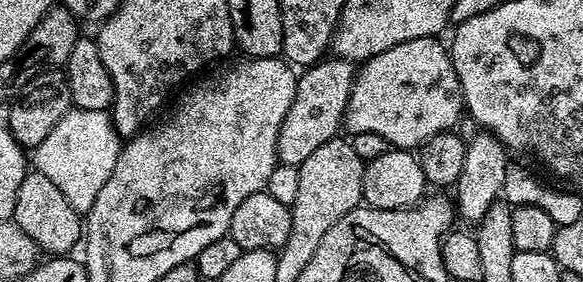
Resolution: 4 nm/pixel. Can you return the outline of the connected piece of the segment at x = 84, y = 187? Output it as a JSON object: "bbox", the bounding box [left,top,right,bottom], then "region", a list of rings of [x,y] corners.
{"bbox":[33,107,121,215],"region":[[[71,107],[44,141],[33,149],[33,169],[50,179],[79,214],[86,215],[109,175],[113,175],[120,148],[121,138],[108,110],[85,111]]]}

